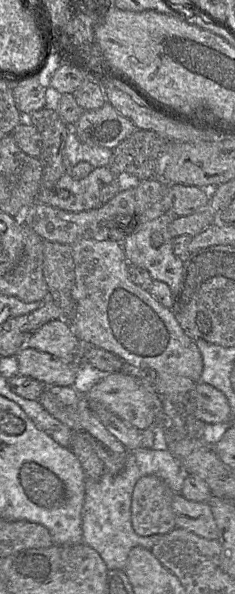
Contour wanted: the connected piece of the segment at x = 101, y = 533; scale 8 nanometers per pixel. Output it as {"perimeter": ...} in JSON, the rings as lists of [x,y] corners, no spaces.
{"perimeter":[[[129,451],[125,467],[118,474],[104,472],[98,480],[87,480],[82,508],[82,543],[95,549],[104,560],[108,570],[124,570],[130,551],[136,546],[151,550],[163,535],[139,536],[131,522],[132,493],[142,477],[134,455]]]}

